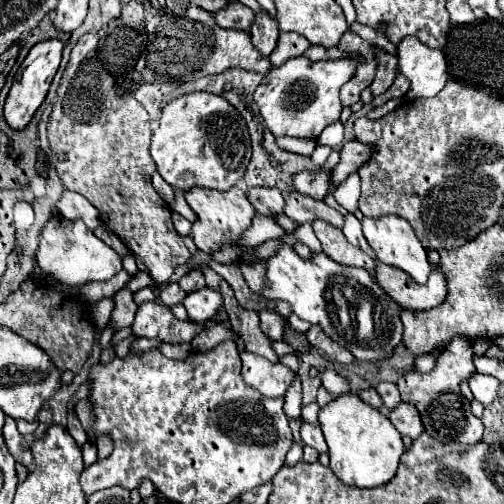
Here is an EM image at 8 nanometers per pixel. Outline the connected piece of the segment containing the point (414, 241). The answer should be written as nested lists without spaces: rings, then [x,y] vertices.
[[[384,216],[384,218],[376,218],[376,220],[374,218],[362,218],[362,230],[364,230],[364,236],[366,236],[368,244],[374,248],[378,262],[404,270],[418,284],[428,282],[428,274],[430,274],[432,266],[428,262],[426,250],[422,248],[420,240],[416,238],[412,226],[404,218],[400,218],[400,216]]]

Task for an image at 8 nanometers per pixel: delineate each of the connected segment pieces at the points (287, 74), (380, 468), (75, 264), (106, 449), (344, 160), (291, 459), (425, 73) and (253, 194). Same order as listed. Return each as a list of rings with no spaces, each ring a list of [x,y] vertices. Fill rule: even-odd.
[[[306,56],[290,58],[280,68],[272,68],[254,92],[258,110],[274,136],[296,136],[316,140],[320,132],[336,122],[342,112],[340,88],[352,78],[356,66],[352,60],[312,62]]]
[[[344,394],[324,406],[318,418],[320,430],[324,432],[330,448],[330,470],[338,480],[356,488],[374,488],[392,480],[404,452],[404,444],[400,432],[382,412],[364,404],[356,394]]]
[[[54,214],[42,230],[36,264],[46,276],[52,276],[56,282],[70,288],[82,288],[88,282],[108,282],[122,270],[122,258],[108,244],[96,238],[82,220],[68,220],[60,214]]]
[[[102,434],[102,436],[96,438],[96,446],[98,446],[98,458],[106,458],[106,456],[110,456],[110,452],[114,448],[114,442],[108,434]]]
[[[350,140],[344,142],[342,150],[340,150],[340,162],[334,166],[334,170],[330,172],[330,184],[338,186],[340,182],[344,182],[348,178],[348,174],[356,172],[372,154],[372,148],[368,144]]]
[[[293,443],[285,459],[285,465],[294,466],[303,458],[303,446]]]
[[[404,38],[396,44],[398,72],[402,72],[410,80],[410,90],[406,92],[408,100],[436,96],[446,80],[446,60],[442,50],[428,48],[418,38]]]
[[[252,188],[246,192],[252,206],[256,206],[258,214],[278,216],[284,208],[284,198],[278,188]]]

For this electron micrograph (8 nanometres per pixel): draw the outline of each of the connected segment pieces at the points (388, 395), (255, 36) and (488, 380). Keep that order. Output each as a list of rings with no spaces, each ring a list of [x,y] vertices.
[[[380,382],[378,386],[376,386],[376,392],[382,396],[382,400],[384,400],[384,406],[388,408],[388,410],[392,410],[394,406],[398,406],[400,404],[400,392],[398,392],[398,388],[396,388],[396,384],[392,384],[392,382]]]
[[[258,12],[258,14],[256,14],[256,22],[252,24],[250,36],[252,36],[254,48],[256,48],[264,58],[268,58],[268,56],[274,52],[276,44],[278,44],[280,30],[278,30],[276,20],[268,18],[268,14],[264,14],[264,12]]]
[[[472,374],[472,378],[470,378],[472,394],[484,406],[488,406],[498,396],[498,386],[500,386],[500,382],[496,382],[496,378],[486,376],[486,374]]]

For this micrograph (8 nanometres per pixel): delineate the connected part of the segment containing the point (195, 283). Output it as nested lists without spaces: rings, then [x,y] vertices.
[[[190,270],[186,276],[182,276],[182,278],[178,280],[178,284],[180,284],[180,288],[182,288],[184,292],[196,292],[196,290],[202,290],[202,288],[206,286],[202,270]]]

